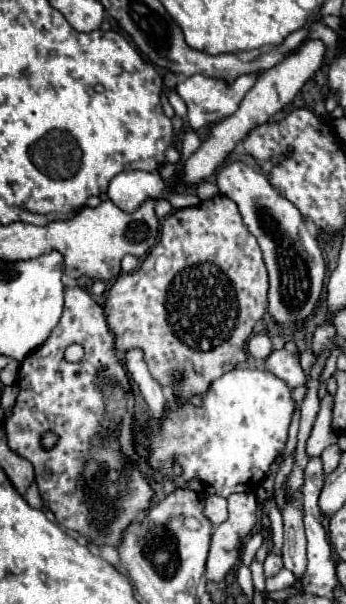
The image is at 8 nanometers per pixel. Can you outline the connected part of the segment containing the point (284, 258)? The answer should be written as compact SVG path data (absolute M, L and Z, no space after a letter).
M239 160L223 164L215 178L219 192L237 204L243 216L243 224L261 246L269 272L269 312L279 324L305 320L309 314L313 314L319 302L325 278L325 274L319 270L313 270L309 274L309 268L325 268L325 260L319 242L309 234L301 212L283 194L279 194L259 170Z

